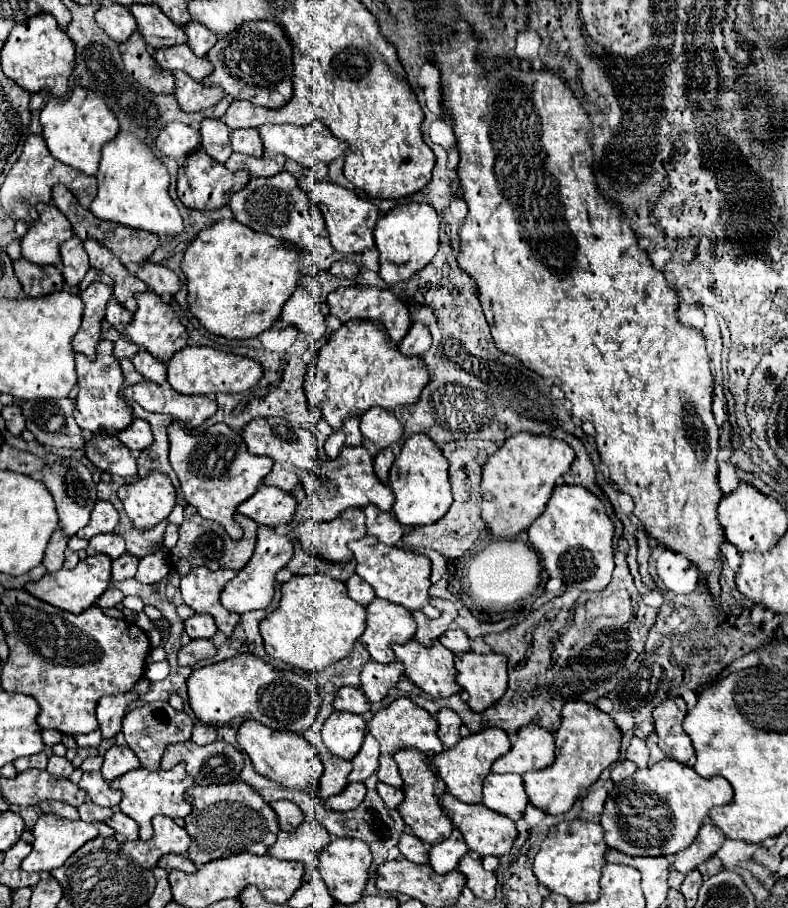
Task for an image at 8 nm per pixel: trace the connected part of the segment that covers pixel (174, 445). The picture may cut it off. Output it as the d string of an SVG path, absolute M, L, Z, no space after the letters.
M178 421L168 427L170 439L170 463L180 479L180 487L190 505L194 505L204 519L212 519L224 525L228 535L238 541L242 537L240 525L234 521L236 507L250 499L260 487L262 479L272 469L270 457L256 457L248 453L244 439L234 433L228 425L216 423L204 433L182 431Z

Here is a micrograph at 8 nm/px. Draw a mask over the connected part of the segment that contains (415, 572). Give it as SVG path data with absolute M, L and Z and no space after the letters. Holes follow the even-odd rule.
M364 537L360 541L350 541L350 549L356 559L356 573L346 581L348 595L360 603L368 605L374 597L386 599L390 603L402 605L410 611L418 611L428 605L428 589L430 589L430 559L400 547L386 547L384 543L376 541L376 537ZM376 593L376 595L374 595Z

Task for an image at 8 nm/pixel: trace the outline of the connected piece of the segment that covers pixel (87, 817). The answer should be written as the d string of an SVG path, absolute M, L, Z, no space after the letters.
M86 801L84 805L80 805L78 813L80 813L80 819L82 819L82 821L88 821L88 823L92 823L92 821L108 821L108 819L114 815L112 809L92 805L90 801Z

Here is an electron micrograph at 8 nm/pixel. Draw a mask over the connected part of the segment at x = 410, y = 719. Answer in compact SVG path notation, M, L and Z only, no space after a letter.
M406 697L396 699L394 703L390 703L388 707L380 709L372 721L368 723L368 731L374 735L374 739L380 743L380 769L378 769L378 779L382 783L388 783L396 789L402 787L402 779L400 779L400 771L398 765L394 761L394 753L406 747L418 749L418 751L432 751L432 753L440 753L444 749L440 737L438 737L438 723L432 715L424 713L424 709L420 709L416 703L412 703Z

